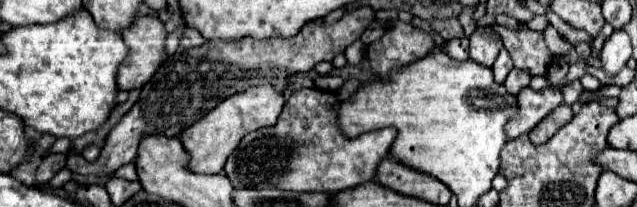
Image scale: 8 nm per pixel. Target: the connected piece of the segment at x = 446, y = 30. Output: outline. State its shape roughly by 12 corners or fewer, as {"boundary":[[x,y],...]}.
{"boundary":[[434,20],[432,28],[444,38],[462,38],[462,24],[456,20]]}

